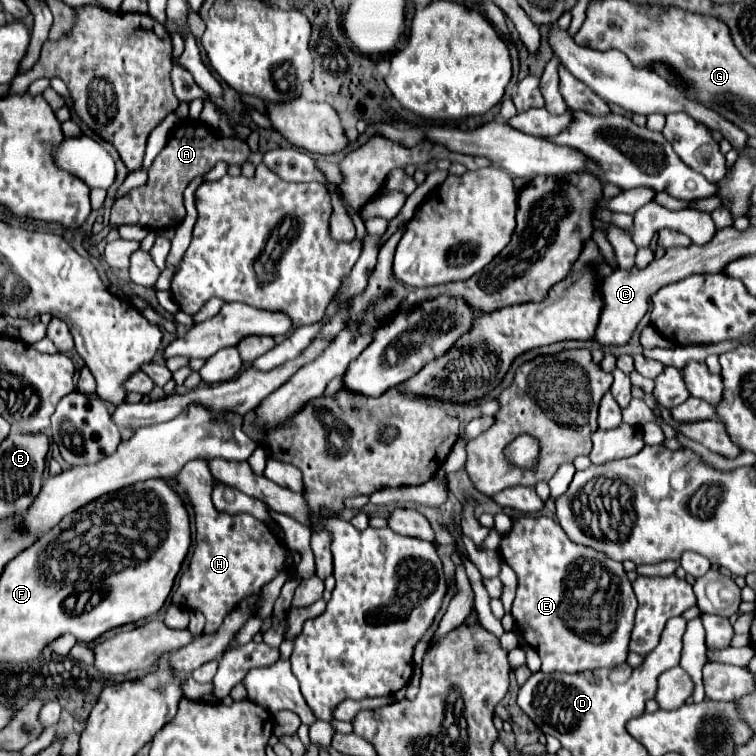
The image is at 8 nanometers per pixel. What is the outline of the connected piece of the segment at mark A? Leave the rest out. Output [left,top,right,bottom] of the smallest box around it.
[110,119,250,231]

